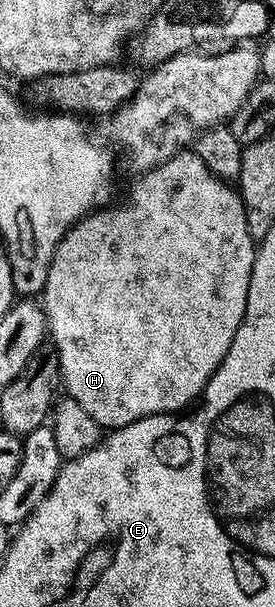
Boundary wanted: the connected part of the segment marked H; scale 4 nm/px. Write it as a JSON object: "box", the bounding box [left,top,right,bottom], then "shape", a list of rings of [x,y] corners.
{"box":[40,152,256,431],"shape":[[[180,152],[167,162],[145,171],[139,178],[142,179],[131,188],[130,195],[119,206],[110,204],[87,214],[65,234],[52,256],[46,289],[40,295],[48,338],[49,341],[54,341],[53,349],[56,351],[61,385],[65,393],[76,400],[76,404],[80,404],[80,408],[84,408],[84,412],[88,412],[88,416],[92,416],[98,426],[107,431],[119,430],[121,426],[144,420],[153,414],[185,411],[185,406],[197,394],[199,397],[205,391],[208,380],[214,375],[216,368],[220,368],[224,356],[228,356],[228,348],[232,348],[232,340],[236,336],[236,328],[240,328],[240,320],[244,320],[248,304],[248,284],[256,253],[256,240],[248,232],[242,195],[229,181],[222,181],[214,175],[194,152]]]}

